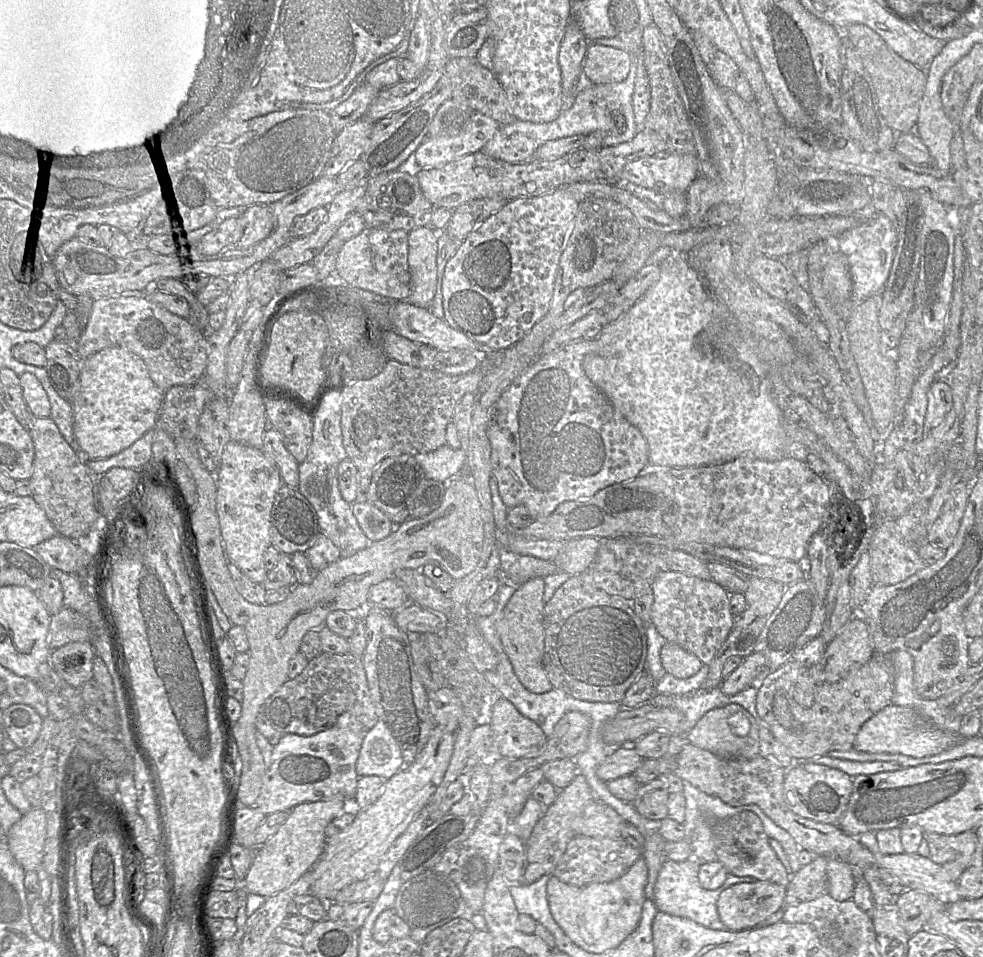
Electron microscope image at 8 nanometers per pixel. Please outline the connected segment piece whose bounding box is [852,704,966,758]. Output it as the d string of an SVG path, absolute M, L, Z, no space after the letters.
M889 704L868 719L857 732L852 748L862 752L899 753L922 758L941 753L962 739L958 733L949 733L924 720L914 709Z

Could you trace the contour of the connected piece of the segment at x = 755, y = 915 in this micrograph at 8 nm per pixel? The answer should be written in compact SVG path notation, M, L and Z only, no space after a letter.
M770 881L733 884L721 892L717 912L726 930L743 931L781 909L785 895L786 887Z

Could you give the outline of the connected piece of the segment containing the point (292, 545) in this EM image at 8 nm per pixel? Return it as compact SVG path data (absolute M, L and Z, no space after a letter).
M283 484L276 493L270 514L271 544L288 555L305 552L319 532L312 505L297 488Z

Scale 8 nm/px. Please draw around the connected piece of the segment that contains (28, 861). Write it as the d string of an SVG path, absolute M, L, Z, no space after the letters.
M32 807L9 829L7 834L8 848L16 862L25 871L36 871L41 865L45 835L46 817L41 807Z

